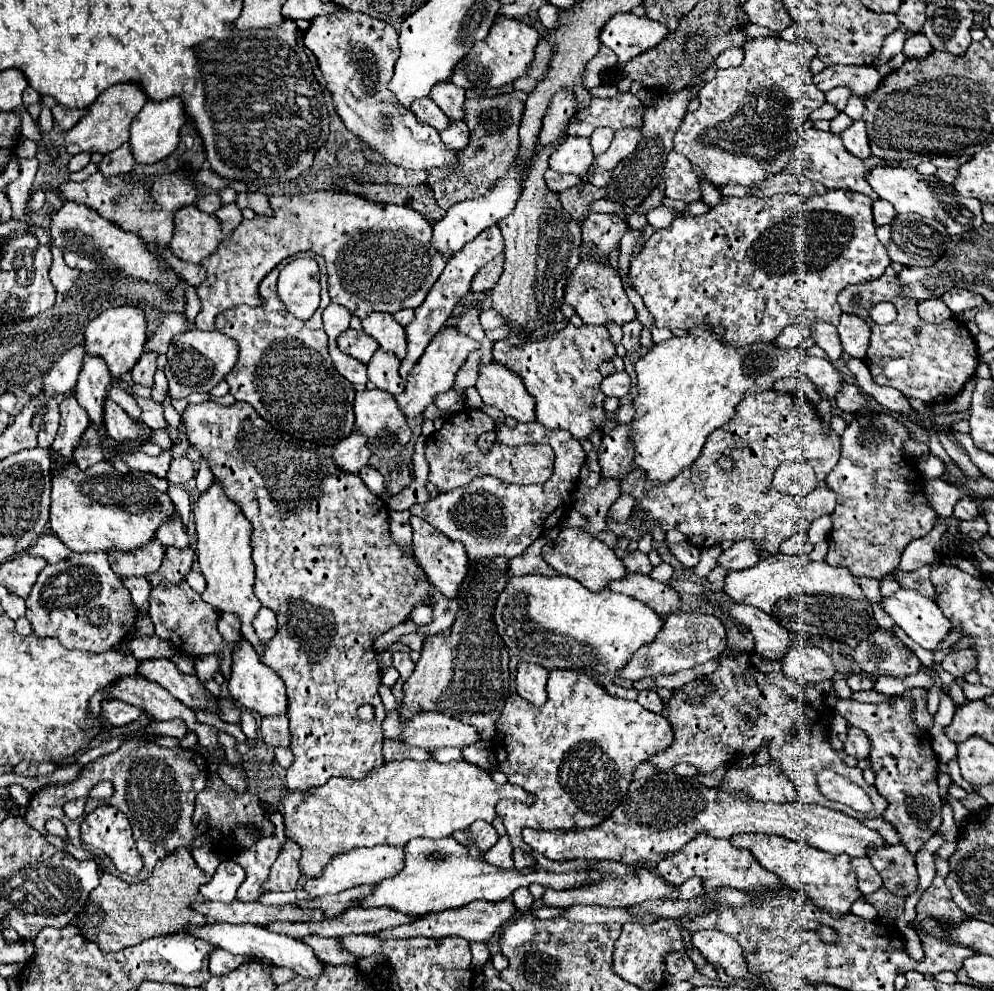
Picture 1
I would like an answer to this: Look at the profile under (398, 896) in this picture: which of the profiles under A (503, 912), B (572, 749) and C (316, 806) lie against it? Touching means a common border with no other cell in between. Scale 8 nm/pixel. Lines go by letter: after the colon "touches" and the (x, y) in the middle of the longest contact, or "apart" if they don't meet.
A: touches (465, 905)
B: touches (525, 866)
C: touches (427, 837)

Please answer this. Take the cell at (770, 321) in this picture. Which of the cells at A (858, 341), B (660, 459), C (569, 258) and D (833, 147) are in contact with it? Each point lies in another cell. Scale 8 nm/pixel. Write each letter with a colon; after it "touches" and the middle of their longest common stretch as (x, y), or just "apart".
A: touches (838, 319)
B: touches (728, 344)
C: apart
D: touches (853, 191)

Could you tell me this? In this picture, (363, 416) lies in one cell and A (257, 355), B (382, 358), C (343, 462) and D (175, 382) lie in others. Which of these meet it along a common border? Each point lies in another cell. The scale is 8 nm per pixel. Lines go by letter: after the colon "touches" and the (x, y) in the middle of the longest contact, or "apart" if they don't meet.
A: touches (353, 412)
B: touches (385, 391)
C: touches (365, 440)
D: apart

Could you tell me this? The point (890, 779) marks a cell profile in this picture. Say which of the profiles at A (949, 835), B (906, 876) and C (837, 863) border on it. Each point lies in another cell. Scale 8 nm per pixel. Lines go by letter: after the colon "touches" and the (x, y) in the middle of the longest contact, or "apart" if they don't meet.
A: touches (941, 818)
B: touches (907, 848)
C: apart

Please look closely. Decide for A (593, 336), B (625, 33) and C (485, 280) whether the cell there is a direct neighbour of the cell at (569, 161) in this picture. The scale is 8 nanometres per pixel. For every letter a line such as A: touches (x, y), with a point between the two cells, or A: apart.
A: apart
B: apart
C: apart

